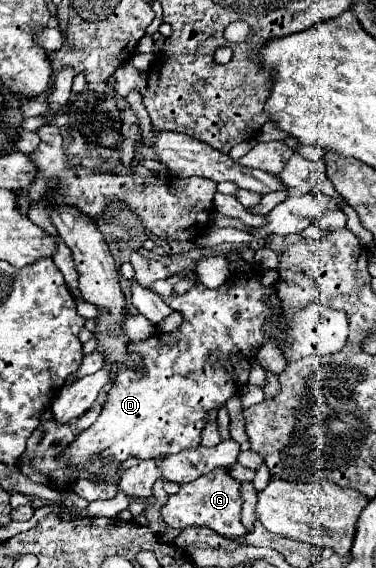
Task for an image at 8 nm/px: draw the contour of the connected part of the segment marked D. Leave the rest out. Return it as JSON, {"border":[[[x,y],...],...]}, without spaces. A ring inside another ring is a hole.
{"border":[[[265,270],[251,272],[251,274],[231,274],[225,284],[221,284],[215,290],[209,290],[199,282],[199,286],[191,286],[187,294],[179,296],[175,294],[175,282],[179,282],[179,274],[173,274],[165,280],[159,280],[151,286],[165,304],[169,304],[175,312],[183,314],[183,324],[177,328],[177,332],[169,334],[157,334],[139,342],[131,342],[129,350],[137,352],[145,360],[143,372],[133,372],[121,368],[113,380],[111,390],[107,392],[107,402],[95,420],[95,424],[75,436],[75,440],[67,446],[65,454],[59,454],[59,460],[65,466],[83,468],[87,460],[95,458],[111,458],[115,462],[125,462],[127,458],[161,458],[167,454],[175,454],[185,448],[195,448],[201,442],[201,430],[207,424],[207,414],[211,410],[219,410],[225,406],[225,402],[241,392],[241,388],[249,380],[251,360],[255,358],[257,350],[271,340],[277,342],[277,348],[285,354],[289,362],[297,362],[311,354],[333,354],[339,352],[347,340],[347,314],[343,310],[331,310],[323,304],[311,304],[299,312],[295,312],[293,320],[285,328],[285,308],[283,302],[279,302],[279,296],[275,294],[275,286],[263,286],[261,276]],[[277,316],[277,324],[269,324]],[[283,334],[291,338],[289,344],[283,344]]]}

